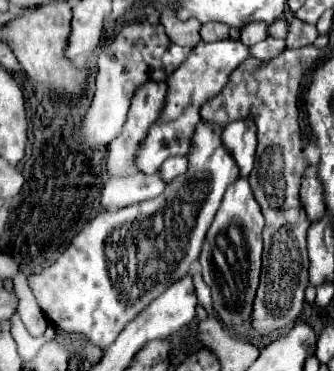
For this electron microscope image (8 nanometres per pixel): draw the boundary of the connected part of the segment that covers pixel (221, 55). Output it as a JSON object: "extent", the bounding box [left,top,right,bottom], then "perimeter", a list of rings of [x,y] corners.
{"extent":[136,39,250,175],"perimeter":[[[222,39],[216,43],[200,41],[192,53],[188,53],[186,61],[168,77],[168,97],[166,107],[160,119],[150,127],[146,141],[140,145],[140,153],[136,155],[136,165],[142,173],[152,175],[160,169],[160,165],[172,155],[186,155],[192,149],[192,133],[200,121],[200,107],[210,97],[218,95],[222,87],[228,83],[230,73],[240,65],[240,61],[250,57],[250,47],[246,47],[240,39]]]}

